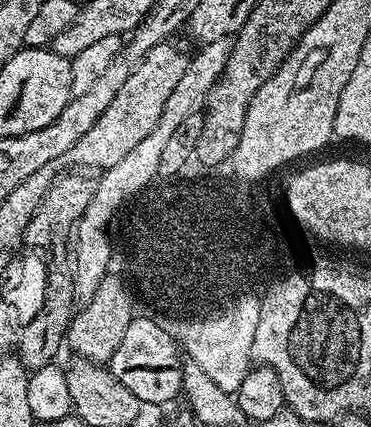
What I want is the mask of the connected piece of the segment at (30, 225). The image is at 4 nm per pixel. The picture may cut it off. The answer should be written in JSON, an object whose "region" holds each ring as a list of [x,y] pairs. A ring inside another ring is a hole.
{"region":[[[61,176],[54,179],[53,184],[47,190],[43,202],[37,208],[37,212],[27,222],[24,247],[29,250],[41,250],[37,248],[49,248],[47,255],[47,267],[49,275],[48,297],[40,301],[41,312],[37,312],[29,320],[29,328],[19,332],[19,355],[25,367],[32,370],[39,366],[47,366],[58,359],[57,347],[63,344],[67,336],[67,329],[71,317],[74,315],[74,297],[61,292],[65,288],[65,280],[61,275],[68,273],[71,268],[71,233],[76,229],[81,216],[87,210],[87,206],[93,197],[94,181],[85,176]],[[21,336],[21,340],[20,340]]]}

